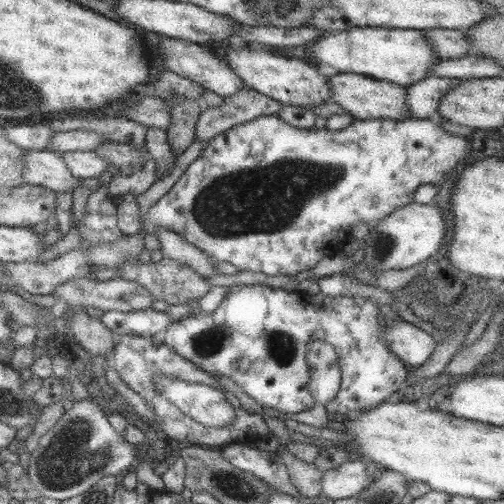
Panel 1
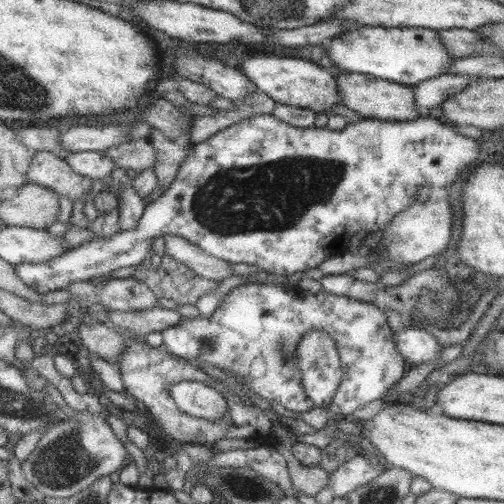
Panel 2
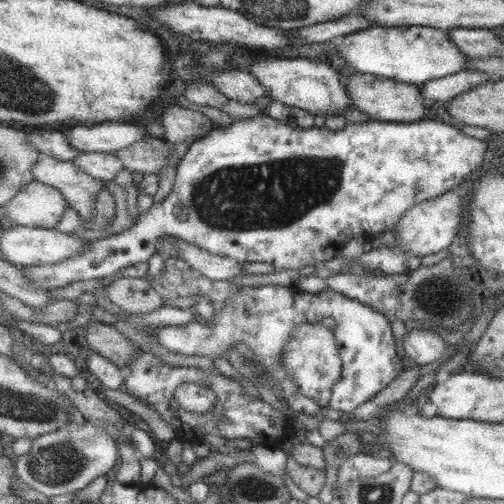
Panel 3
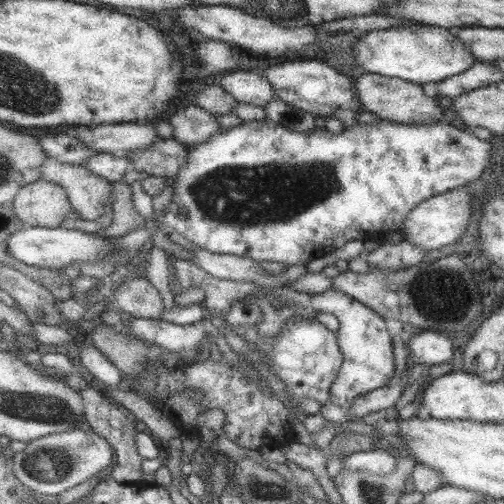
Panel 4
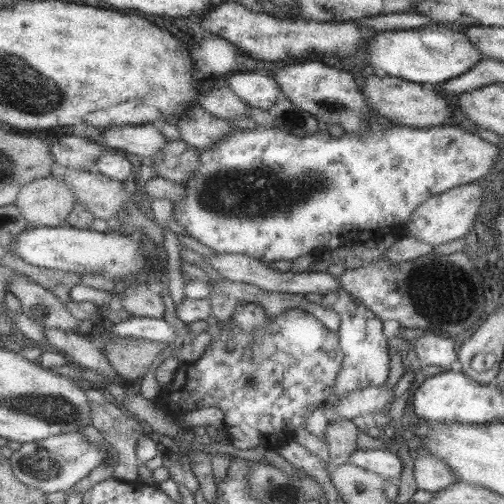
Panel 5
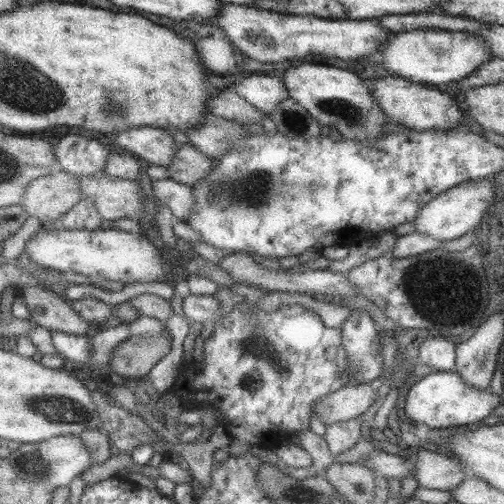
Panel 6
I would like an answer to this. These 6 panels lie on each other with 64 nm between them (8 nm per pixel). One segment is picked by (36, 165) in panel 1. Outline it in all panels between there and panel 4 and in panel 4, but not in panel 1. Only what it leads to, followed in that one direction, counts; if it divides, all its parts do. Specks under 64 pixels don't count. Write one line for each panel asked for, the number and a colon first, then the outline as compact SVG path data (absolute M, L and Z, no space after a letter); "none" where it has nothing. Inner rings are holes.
2: M35 152L25 178L27 184L43 186L55 192L57 196L69 198L71 202L91 194L91 182L93 182L85 176L83 178L77 176L63 158L51 152Z
3: M41 154L37 164L31 170L33 182L51 186L57 190L69 208L73 208L81 220L89 222L91 212L95 210L95 198L105 188L105 182L89 178L73 162L63 162L53 156Z
4: M47 158L41 166L41 180L57 184L67 194L81 220L97 220L103 216L107 200L113 202L111 184L91 174L85 166L71 166L57 162L55 158Z

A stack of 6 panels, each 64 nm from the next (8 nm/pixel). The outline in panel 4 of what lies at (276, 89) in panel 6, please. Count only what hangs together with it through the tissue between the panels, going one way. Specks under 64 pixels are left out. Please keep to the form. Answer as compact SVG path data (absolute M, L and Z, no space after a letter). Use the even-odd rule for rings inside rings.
M227 72L215 78L215 84L221 86L227 94L231 94L237 104L249 104L249 106L259 106L265 108L271 100L275 100L275 92L265 82L263 76L253 74L253 72Z

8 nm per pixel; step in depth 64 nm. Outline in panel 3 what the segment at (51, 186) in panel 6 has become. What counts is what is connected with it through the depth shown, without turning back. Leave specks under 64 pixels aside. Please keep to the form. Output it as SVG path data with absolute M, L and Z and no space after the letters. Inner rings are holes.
M31 182L21 186L21 190L11 198L11 202L7 202L5 208L15 226L53 230L53 226L67 210L65 204L65 198L51 186Z

